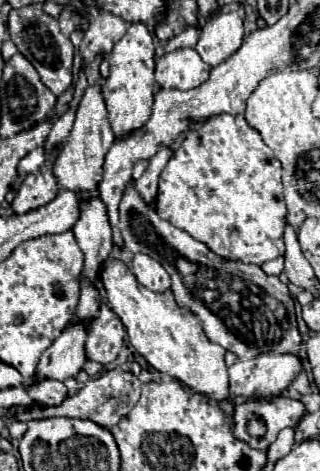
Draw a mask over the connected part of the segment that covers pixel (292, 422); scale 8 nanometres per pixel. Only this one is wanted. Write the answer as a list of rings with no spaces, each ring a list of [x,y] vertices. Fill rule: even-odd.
[[[267,398],[267,400],[249,400],[241,406],[235,406],[235,424],[233,424],[233,434],[247,442],[251,448],[267,448],[277,432],[281,428],[295,428],[301,414],[303,414],[303,406],[301,402],[289,400],[289,398]],[[251,416],[255,416],[257,420],[263,420],[265,424],[265,434],[263,436],[251,436],[251,432],[247,430],[247,422],[251,420]]]

